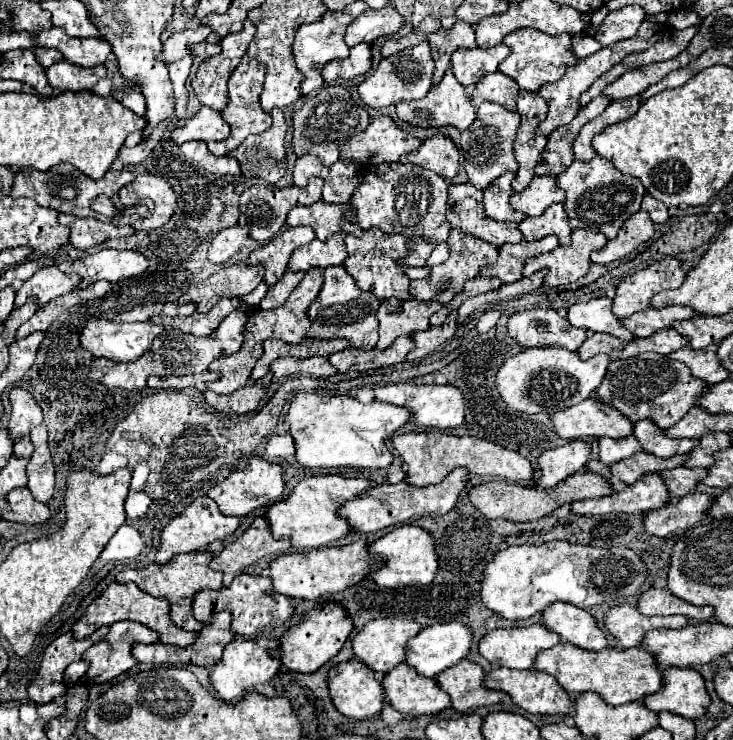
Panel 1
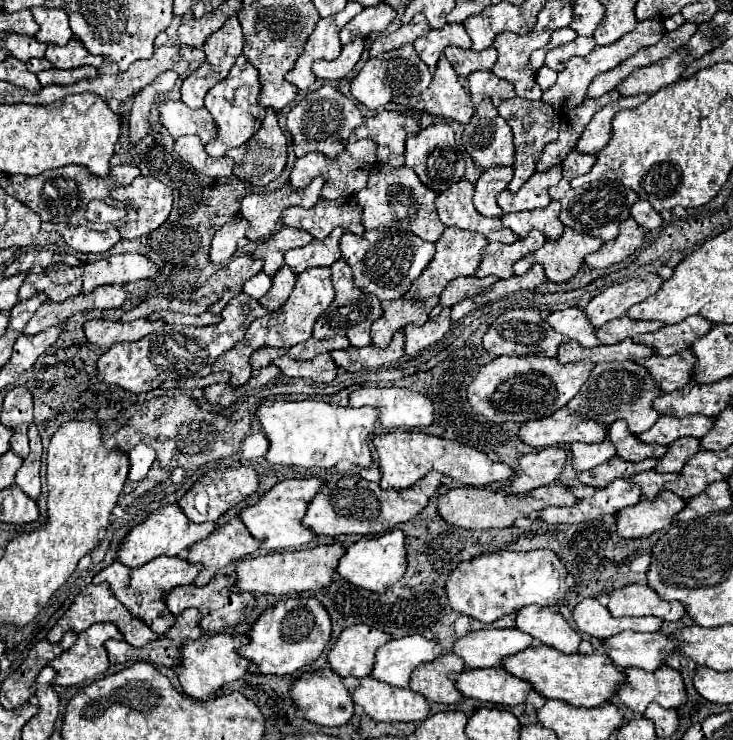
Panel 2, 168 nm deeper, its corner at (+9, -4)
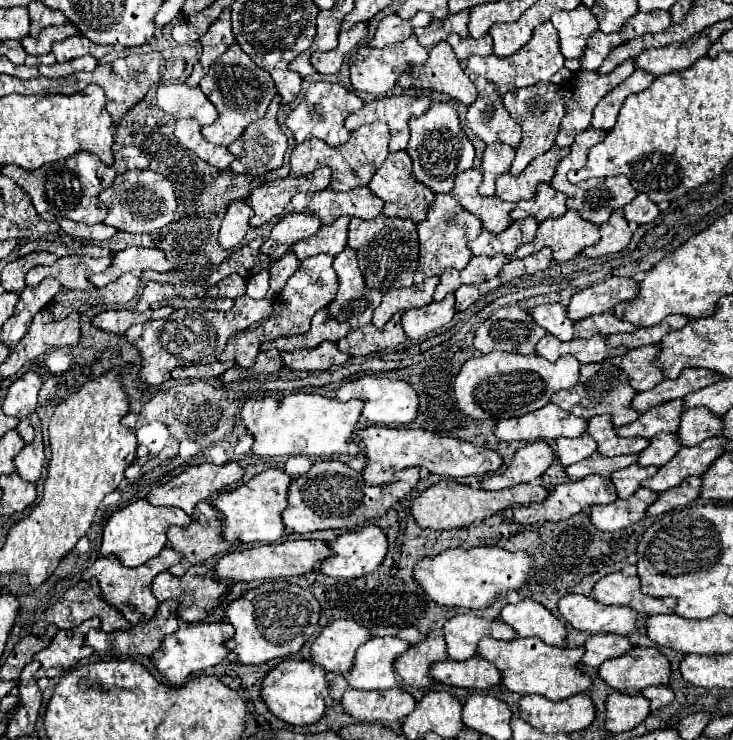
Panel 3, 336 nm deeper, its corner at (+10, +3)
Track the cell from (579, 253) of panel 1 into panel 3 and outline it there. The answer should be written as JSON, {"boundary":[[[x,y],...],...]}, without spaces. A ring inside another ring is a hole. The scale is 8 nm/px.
{"boundary":[[[570,210],[560,218],[550,218],[548,222],[540,222],[538,234],[534,242],[520,246],[516,250],[516,258],[526,258],[540,248],[548,246],[552,248],[552,258],[558,264],[564,264],[572,260],[576,254],[580,254],[584,248],[596,244],[600,240],[598,226],[582,220],[578,214],[572,214]]]}

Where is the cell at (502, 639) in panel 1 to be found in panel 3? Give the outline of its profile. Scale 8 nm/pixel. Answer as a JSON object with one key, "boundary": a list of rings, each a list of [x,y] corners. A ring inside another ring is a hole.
{"boundary":[[[474,614],[454,616],[444,624],[444,638],[452,660],[468,660],[478,656],[478,642],[484,636],[512,640],[516,632],[502,620],[486,620]]]}

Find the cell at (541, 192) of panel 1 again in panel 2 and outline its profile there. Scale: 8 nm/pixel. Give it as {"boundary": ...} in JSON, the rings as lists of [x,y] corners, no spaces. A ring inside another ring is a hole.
{"boundary":[[[561,165],[547,169],[543,173],[533,173],[529,181],[517,191],[511,193],[509,189],[501,191],[497,195],[497,205],[503,209],[503,213],[515,213],[515,211],[531,211],[539,207],[547,207],[551,203],[549,187],[561,181]]]}

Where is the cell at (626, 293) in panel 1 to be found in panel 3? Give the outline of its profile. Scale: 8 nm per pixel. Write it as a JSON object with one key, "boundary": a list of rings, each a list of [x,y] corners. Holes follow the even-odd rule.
{"boundary":[[[608,278],[572,296],[568,316],[580,320],[592,314],[604,314],[614,310],[616,304],[632,300],[638,294],[638,282],[634,278]]]}

